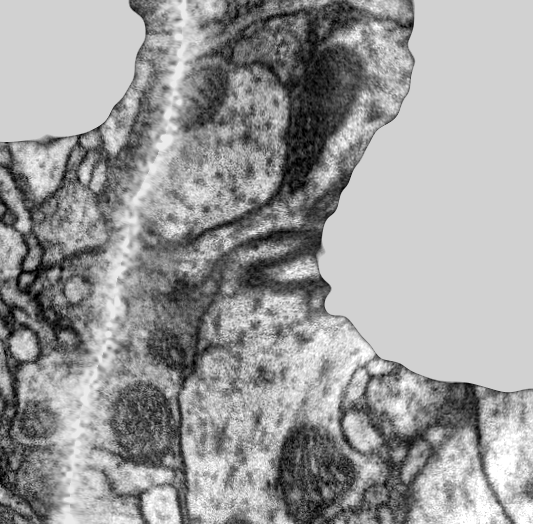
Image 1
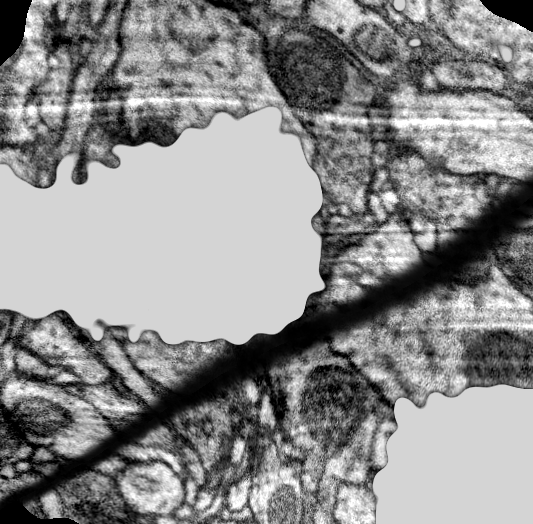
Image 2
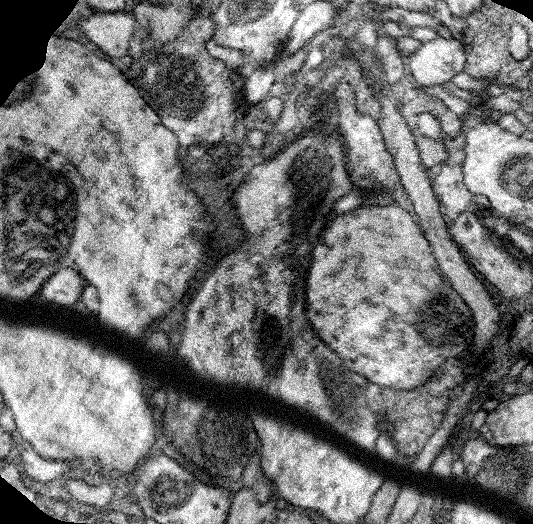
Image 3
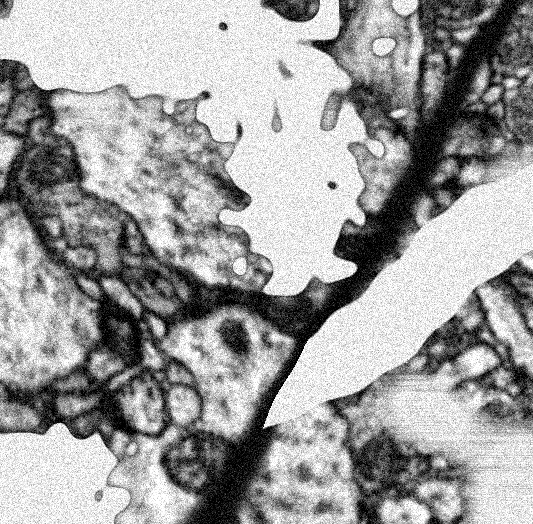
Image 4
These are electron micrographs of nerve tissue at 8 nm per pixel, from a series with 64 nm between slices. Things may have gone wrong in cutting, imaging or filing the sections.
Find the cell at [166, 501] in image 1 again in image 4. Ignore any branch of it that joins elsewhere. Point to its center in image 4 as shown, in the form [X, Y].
[405, 513]

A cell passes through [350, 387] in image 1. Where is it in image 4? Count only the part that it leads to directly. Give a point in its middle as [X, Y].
[177, 374]

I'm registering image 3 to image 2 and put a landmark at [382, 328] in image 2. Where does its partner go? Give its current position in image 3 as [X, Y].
[128, 143]

